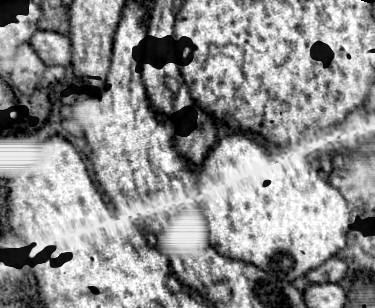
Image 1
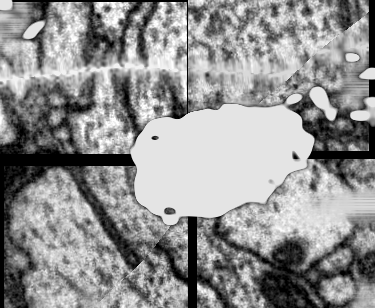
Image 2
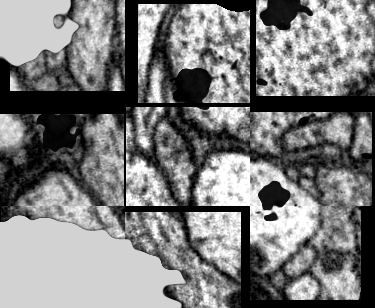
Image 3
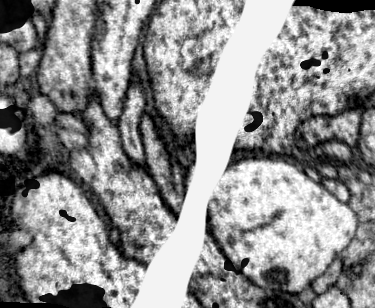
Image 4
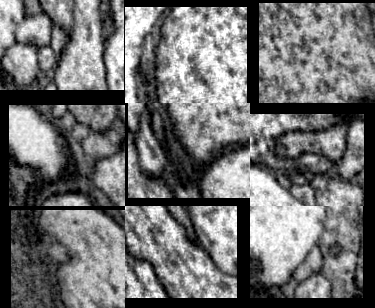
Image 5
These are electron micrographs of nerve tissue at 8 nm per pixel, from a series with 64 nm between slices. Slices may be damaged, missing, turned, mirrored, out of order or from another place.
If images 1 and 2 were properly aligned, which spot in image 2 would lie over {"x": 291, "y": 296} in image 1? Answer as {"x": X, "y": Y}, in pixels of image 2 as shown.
{"x": 296, "y": 283}

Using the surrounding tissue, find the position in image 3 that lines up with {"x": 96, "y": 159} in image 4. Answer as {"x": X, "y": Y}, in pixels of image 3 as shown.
{"x": 106, "y": 174}

